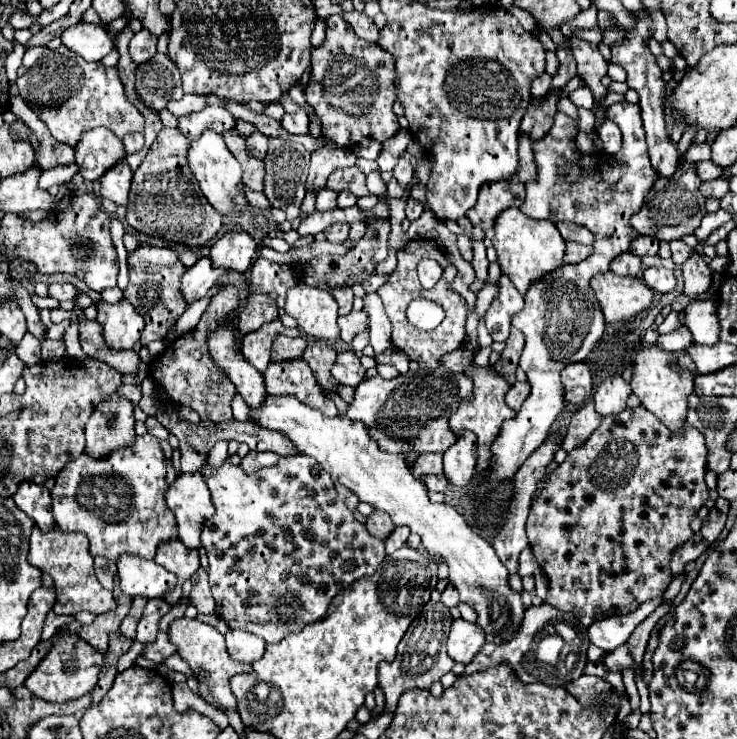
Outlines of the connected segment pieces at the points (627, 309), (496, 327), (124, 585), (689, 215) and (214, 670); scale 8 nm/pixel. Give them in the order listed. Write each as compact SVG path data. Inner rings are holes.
M600 273L590 283L606 323L628 321L652 305L654 293L638 277Z
M506 275L500 277L498 285L500 285L500 295L486 311L486 327L488 327L488 333L492 335L494 341L506 341L510 335L512 317L514 317L514 313L522 311L524 299L514 289L512 281Z
M122 555L116 561L120 591L134 597L142 595L148 599L164 597L174 589L176 577L154 561L140 559L136 555Z
M688 163L688 169L678 171L672 179L658 179L652 191L648 193L640 213L636 213L630 219L632 227L640 235L650 235L660 241L674 241L674 239L682 239L684 235L692 235L700 227L702 217L706 215L704 197L700 195L700 189L698 189L700 183L702 181L696 175L696 167L692 163Z
M176 619L170 625L170 641L178 647L180 657L190 665L192 673L198 677L198 695L208 701L210 705L214 705L216 709L220 709L222 713L226 713L228 709L236 709L236 701L234 695L230 691L230 679L238 673L250 673L252 665L246 663L238 663L232 661L232 657L226 651L226 643L224 643L224 635L218 633L214 627L198 621L198 619Z

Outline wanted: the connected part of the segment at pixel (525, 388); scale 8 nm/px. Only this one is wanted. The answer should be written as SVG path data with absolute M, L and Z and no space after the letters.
M514 383L510 387L510 391L506 393L506 403L508 403L510 409L518 411L528 395L530 395L530 385L528 383Z

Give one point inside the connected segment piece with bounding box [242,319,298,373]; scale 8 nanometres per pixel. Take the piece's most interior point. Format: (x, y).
(257, 346)

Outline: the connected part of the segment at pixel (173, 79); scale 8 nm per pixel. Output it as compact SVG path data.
M156 53L150 61L138 65L136 89L158 111L166 107L168 99L180 99L184 95L180 73L164 53Z

